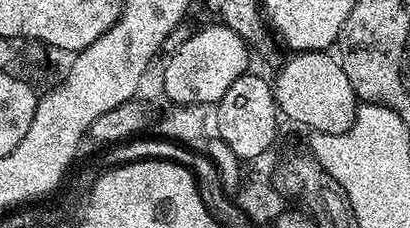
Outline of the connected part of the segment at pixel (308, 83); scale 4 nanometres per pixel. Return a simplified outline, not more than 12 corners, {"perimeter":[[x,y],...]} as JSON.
{"perimeter":[[300,51],[273,76],[279,112],[319,135],[354,124],[341,63]]}

